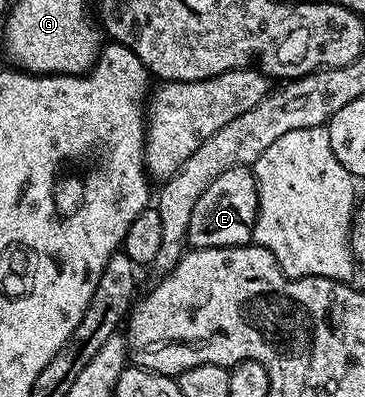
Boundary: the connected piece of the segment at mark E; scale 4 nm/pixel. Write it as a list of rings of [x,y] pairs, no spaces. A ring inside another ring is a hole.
[[[235,166],[217,176],[217,180],[213,180],[209,188],[201,192],[189,220],[187,242],[200,250],[214,246],[248,245],[255,232],[255,217],[258,211],[259,197],[254,173],[250,169]]]

